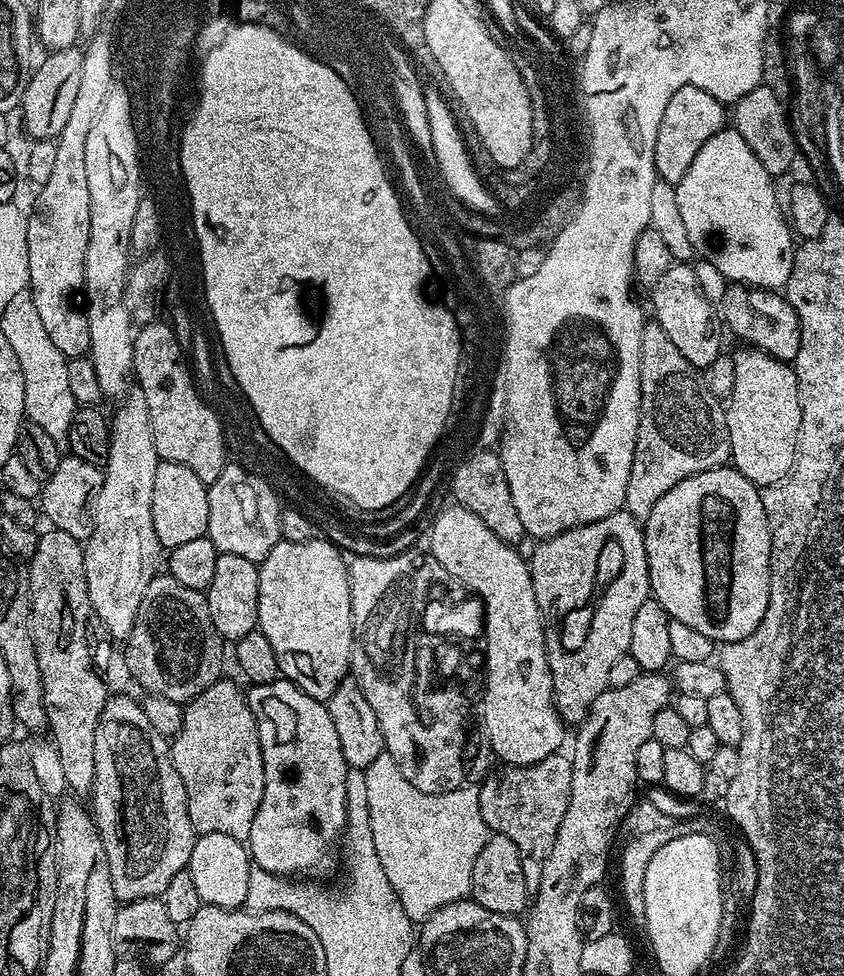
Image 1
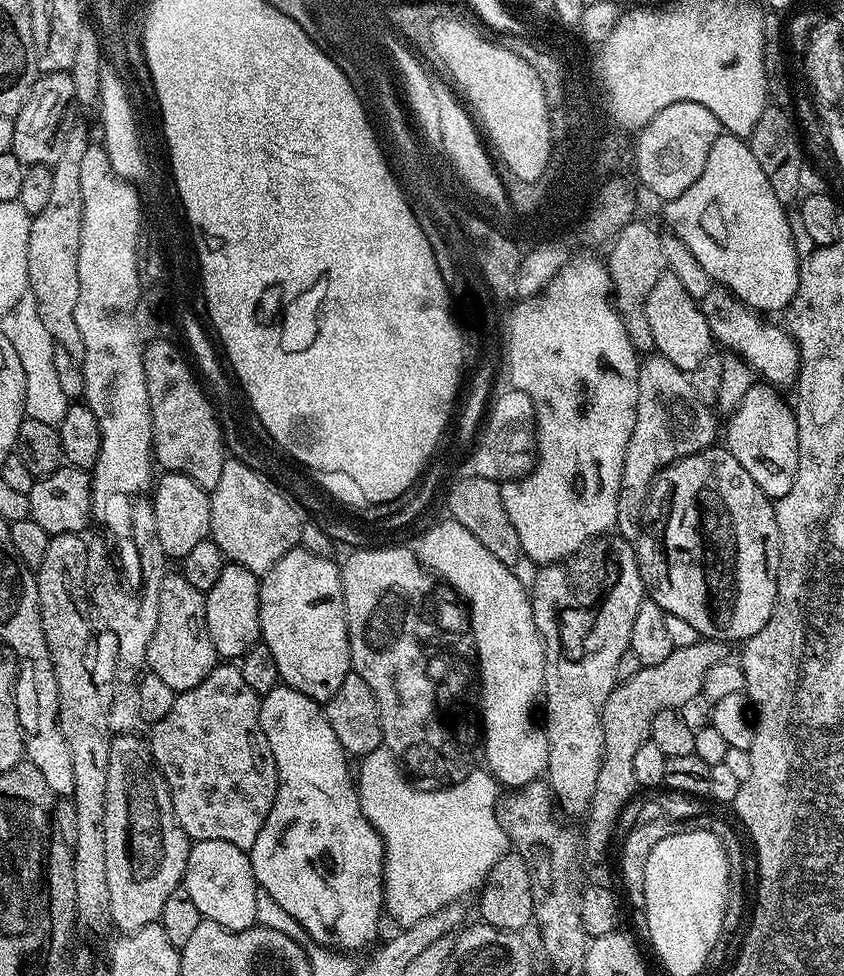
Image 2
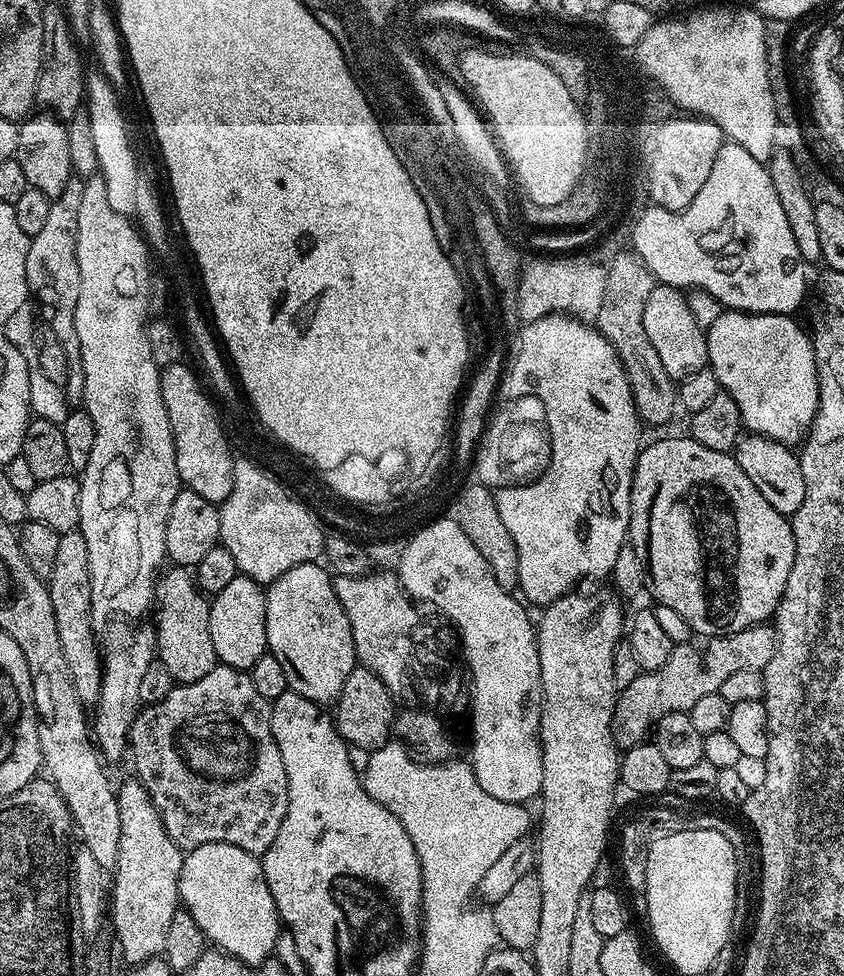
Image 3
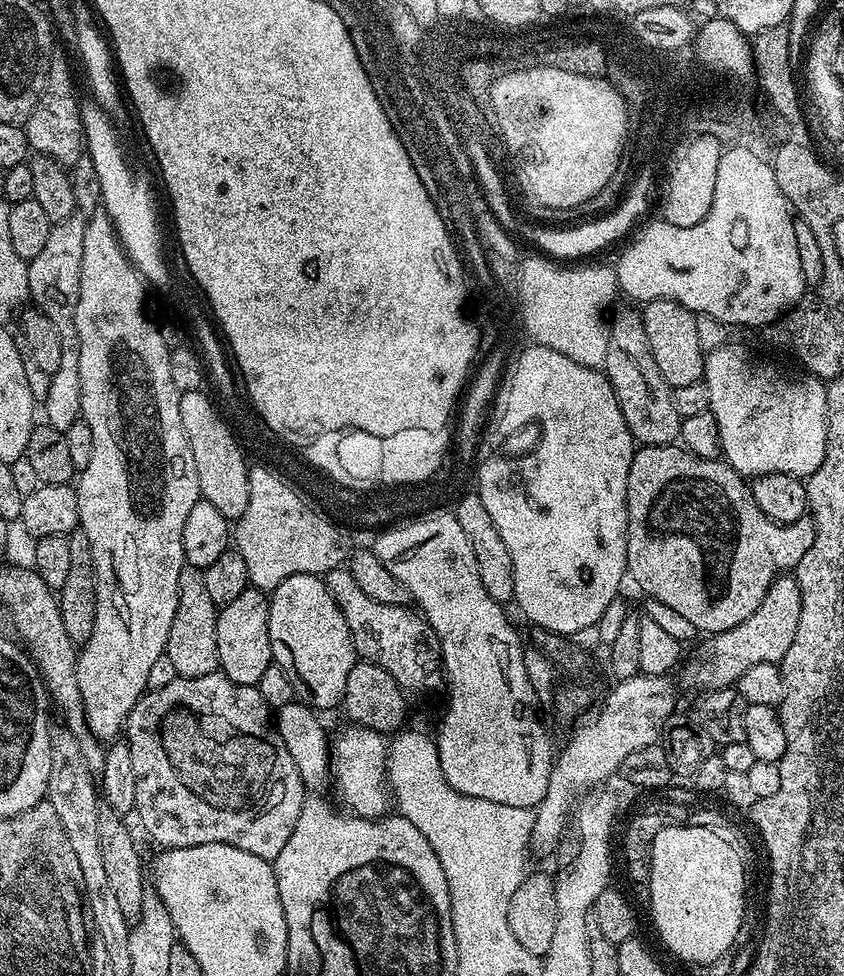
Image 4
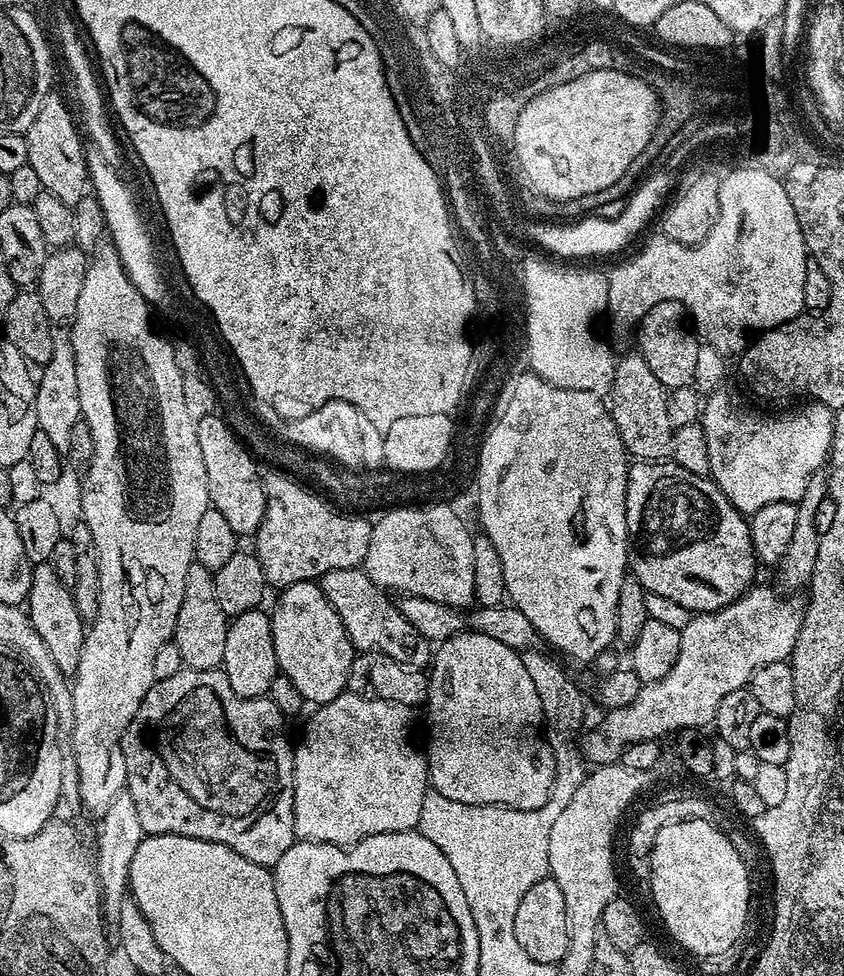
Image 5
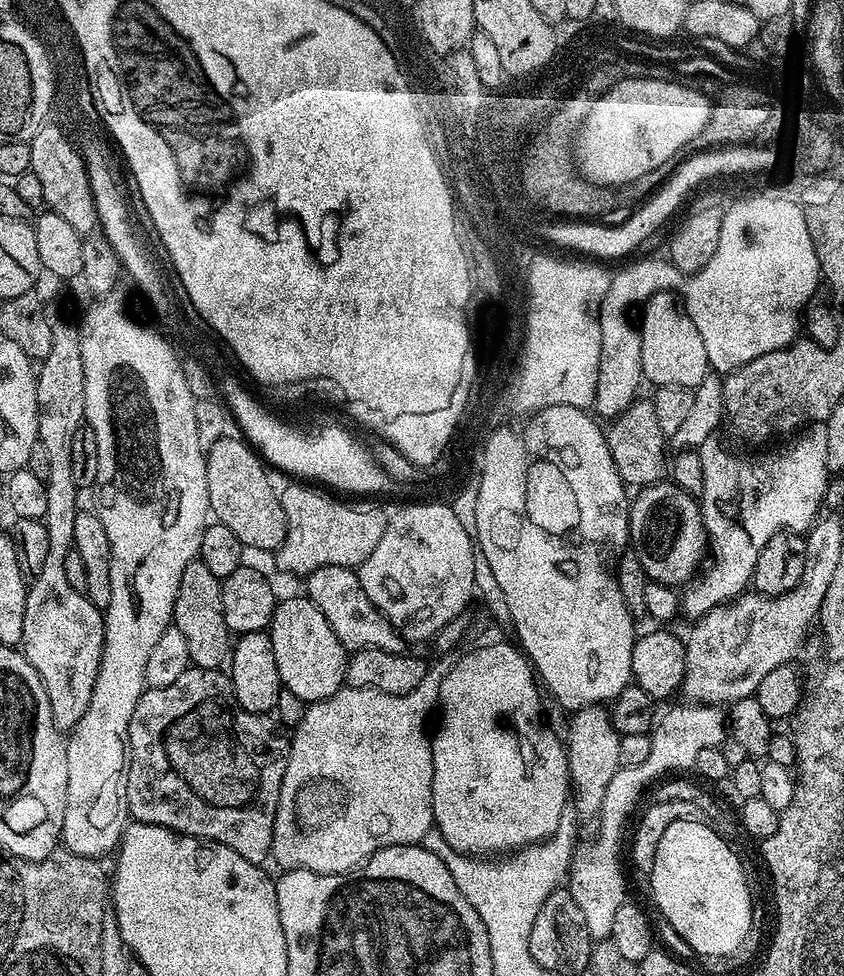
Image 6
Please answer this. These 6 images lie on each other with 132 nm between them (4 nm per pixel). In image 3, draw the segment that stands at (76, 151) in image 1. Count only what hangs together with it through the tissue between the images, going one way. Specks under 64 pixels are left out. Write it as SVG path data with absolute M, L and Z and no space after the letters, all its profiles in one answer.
M73 178L70 182L66 182L66 190L62 190L62 194L58 194L52 200L50 215L46 217L46 223L43 224L41 232L30 237L29 252L26 254L26 278L31 299L38 305L39 315L43 319L45 316L52 323L49 324L51 332L58 338L58 342L62 342L62 350L66 350L67 387L76 388L76 390L83 389L86 371L82 366L78 330L74 327L80 285L76 239L78 238L78 209L82 203L83 189L83 179Z

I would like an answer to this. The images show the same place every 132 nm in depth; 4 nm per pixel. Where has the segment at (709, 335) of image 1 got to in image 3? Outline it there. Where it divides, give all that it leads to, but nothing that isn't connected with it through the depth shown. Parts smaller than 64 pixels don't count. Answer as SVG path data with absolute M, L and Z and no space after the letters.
M657 283L656 288L650 290L650 298L646 298L642 326L646 326L646 334L654 345L654 351L673 382L690 378L690 374L698 374L698 370L708 367L708 338L705 329L694 322L687 295L681 289Z

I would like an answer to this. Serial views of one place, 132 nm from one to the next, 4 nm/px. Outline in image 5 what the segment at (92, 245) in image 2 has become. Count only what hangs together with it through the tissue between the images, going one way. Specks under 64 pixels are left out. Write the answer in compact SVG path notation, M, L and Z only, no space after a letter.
M102 242L97 246L95 252L91 253L88 269L86 270L86 278L82 278L82 295L78 298L78 314L74 318L74 326L72 327L72 345L74 346L74 362L78 366L78 398L80 399L80 414L83 420L90 426L90 434L94 434L94 454L92 455L92 462L88 465L84 476L84 489L80 492L80 512L82 515L82 522L86 526L90 526L90 534L94 538L94 550L96 551L96 561L98 562L98 586L100 593L98 594L98 614L95 620L91 621L90 627L84 633L84 645L82 646L82 654L80 661L74 673L74 683L72 684L72 697L74 698L74 730L70 737L72 743L72 752L70 758L76 763L78 770L78 782L80 783L80 804L88 812L93 812L96 818L103 817L106 809L110 806L110 802L114 802L114 798L118 793L125 791L128 779L126 778L126 758L122 754L122 734L126 730L126 726L130 726L130 722L134 718L134 714L138 714L138 706L142 706L142 698L146 698L146 694L150 690L150 686L156 683L154 678L154 654L158 654L158 650L164 644L169 643L173 639L176 631L176 623L178 622L178 606L182 606L182 590L186 590L186 570L194 563L196 551L194 550L194 537L198 531L198 521L202 519L202 514L206 514L206 510L210 506L208 503L208 487L206 486L206 466L202 463L202 449L198 446L198 434L196 433L196 421L190 418L190 414L186 410L186 406L182 399L182 382L185 378L185 373L178 370L178 362L174 362L174 350L169 341L164 341L158 333L152 329L152 320L148 317L150 305L144 300L142 294L135 288L133 282L127 276L124 269L122 258L119 257L118 250L111 242Z

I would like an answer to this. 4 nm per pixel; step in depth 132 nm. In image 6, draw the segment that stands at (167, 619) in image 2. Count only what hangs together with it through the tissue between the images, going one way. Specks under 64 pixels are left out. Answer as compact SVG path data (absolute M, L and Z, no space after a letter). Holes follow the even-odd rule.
M198 558L190 561L182 570L182 582L178 586L178 598L174 602L172 624L182 630L186 638L186 650L190 650L190 661L197 668L219 669L220 663L230 656L230 633L226 618L222 615L222 590L220 581L206 570ZM229 639L229 640L228 640Z

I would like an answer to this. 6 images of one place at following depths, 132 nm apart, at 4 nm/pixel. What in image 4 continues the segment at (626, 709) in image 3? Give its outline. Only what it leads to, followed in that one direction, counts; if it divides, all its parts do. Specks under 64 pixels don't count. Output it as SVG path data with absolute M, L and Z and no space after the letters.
M790 574L777 576L770 590L766 592L758 610L746 621L730 630L707 637L707 644L700 657L696 656L688 664L688 674L703 690L727 688L758 663L777 664L784 659L787 650L797 634L798 620L801 618L801 588Z

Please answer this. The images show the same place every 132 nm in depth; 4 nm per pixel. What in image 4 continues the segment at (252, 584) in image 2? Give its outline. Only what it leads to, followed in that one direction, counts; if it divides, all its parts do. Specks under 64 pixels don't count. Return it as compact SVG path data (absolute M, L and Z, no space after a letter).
M250 586L242 590L234 602L223 605L217 611L219 671L230 678L230 682L242 686L259 685L262 673L274 663L270 646L269 599L269 593Z

